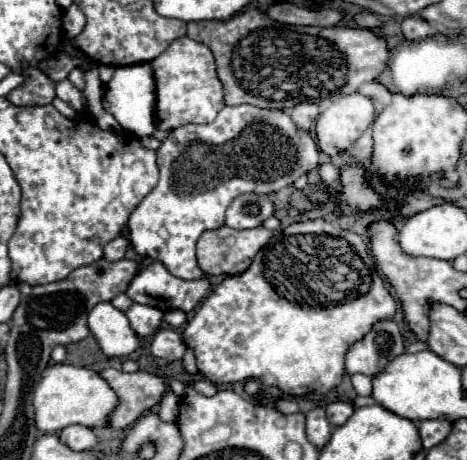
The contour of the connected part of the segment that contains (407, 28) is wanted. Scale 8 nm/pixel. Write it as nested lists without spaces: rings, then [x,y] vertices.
[[[405,17],[401,23],[403,35],[407,41],[417,41],[417,39],[425,39],[429,37],[429,31],[435,31],[425,19],[421,17]]]

